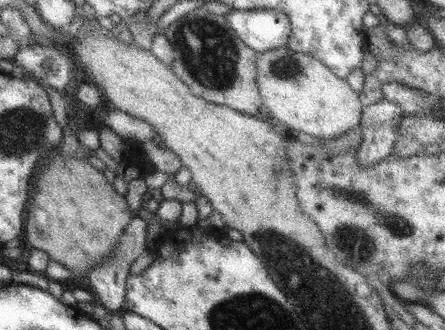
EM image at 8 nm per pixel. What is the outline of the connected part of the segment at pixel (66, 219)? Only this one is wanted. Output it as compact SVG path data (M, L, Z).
M62 151L54 152L54 156L50 156L42 169L38 170L38 180L32 184L21 240L24 245L46 251L52 260L72 269L79 277L87 277L87 272L92 267L105 263L115 253L119 236L132 218L136 218L136 213L131 211L125 197L114 189L103 172L88 163L87 159L65 157Z

